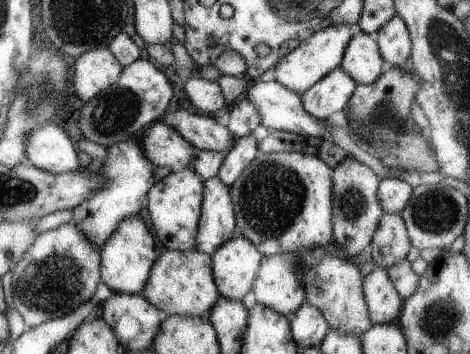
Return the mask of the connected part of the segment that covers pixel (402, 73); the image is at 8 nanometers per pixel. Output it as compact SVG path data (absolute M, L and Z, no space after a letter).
M386 67L379 79L375 79L369 85L359 85L351 95L346 109L349 109L347 117L355 127L363 125L369 131L375 131L379 135L379 141L375 141L368 150L381 161L385 167L395 169L399 173L417 171L420 173L437 172L439 163L435 159L435 151L429 147L429 140L423 137L423 132L412 120L412 103L419 91L418 77L410 74L403 67Z

